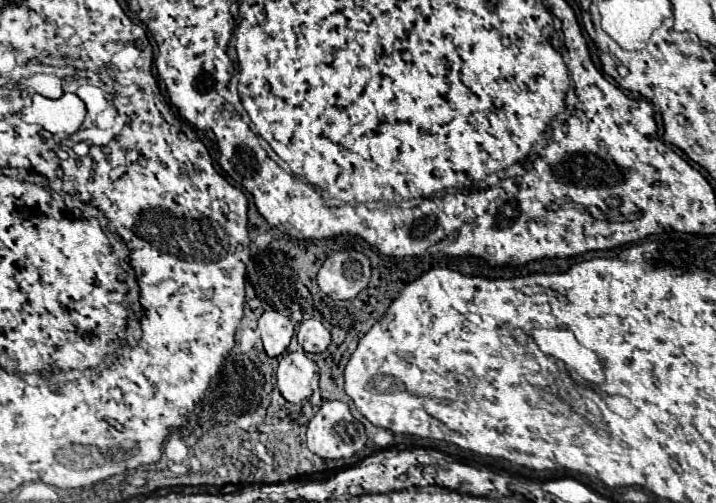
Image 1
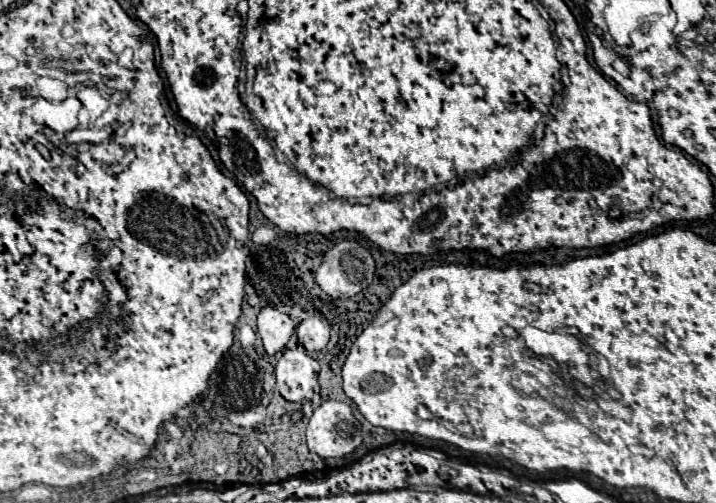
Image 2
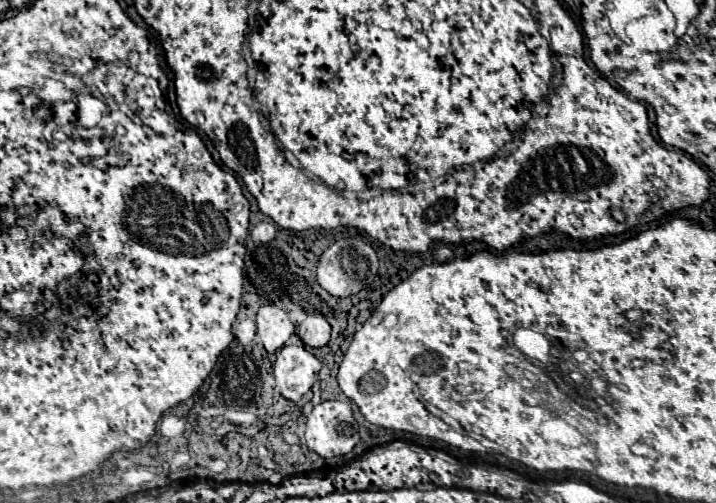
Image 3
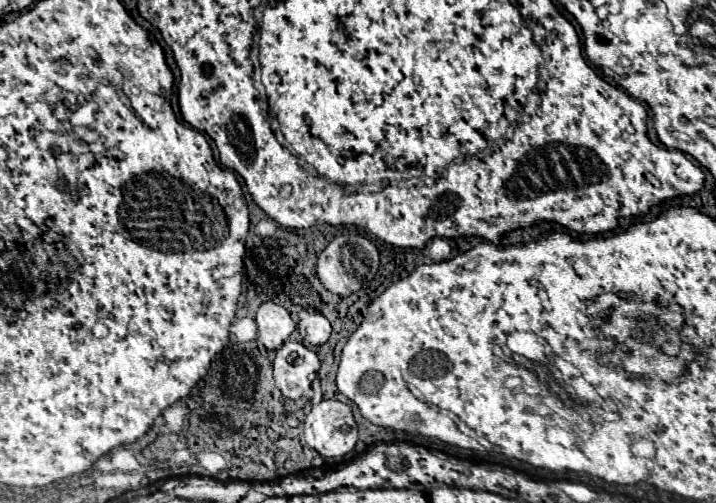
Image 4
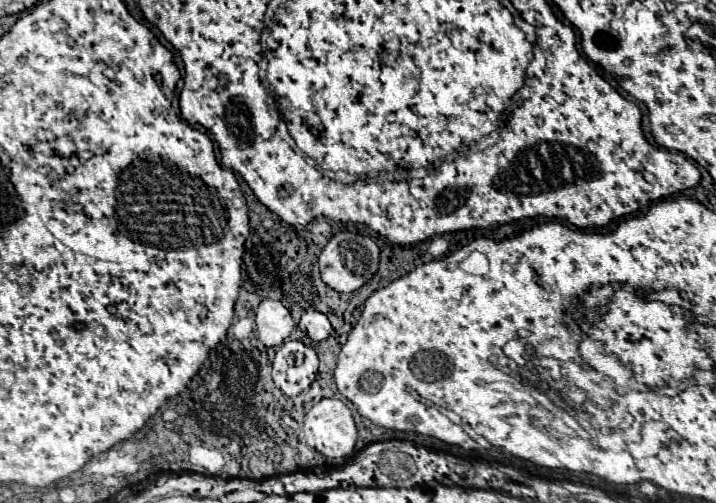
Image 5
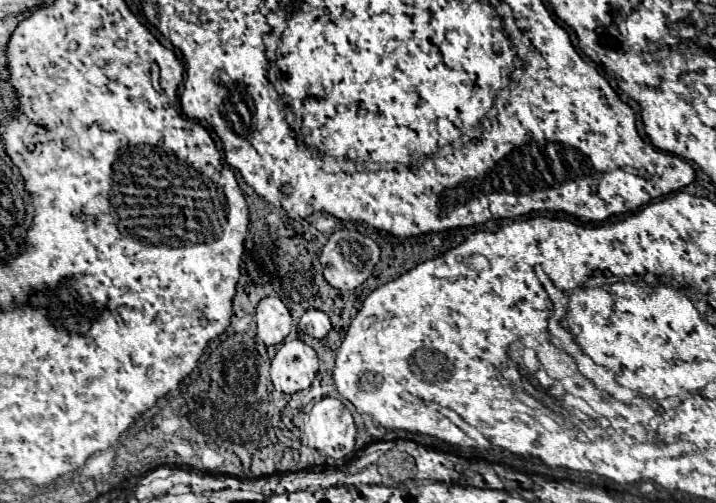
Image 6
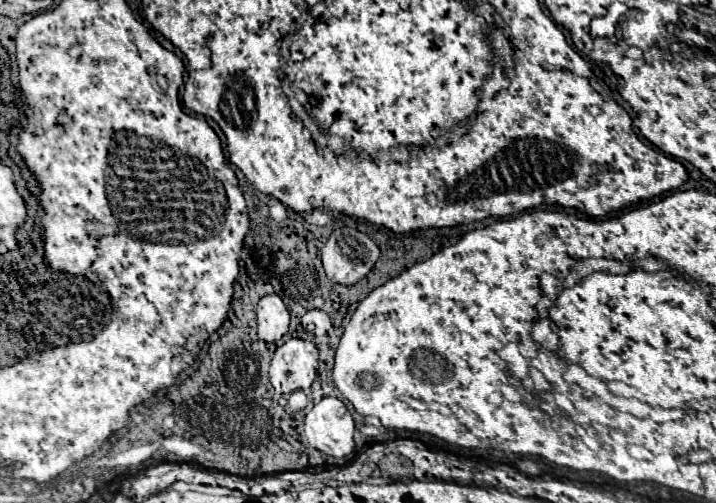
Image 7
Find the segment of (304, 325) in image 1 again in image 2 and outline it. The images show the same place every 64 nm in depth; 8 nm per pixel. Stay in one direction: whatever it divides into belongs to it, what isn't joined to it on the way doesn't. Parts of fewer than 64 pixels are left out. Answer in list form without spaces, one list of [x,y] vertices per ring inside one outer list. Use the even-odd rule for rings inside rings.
[[[316,314],[302,320],[296,328],[296,334],[306,350],[322,350],[330,340],[330,324],[320,314]]]

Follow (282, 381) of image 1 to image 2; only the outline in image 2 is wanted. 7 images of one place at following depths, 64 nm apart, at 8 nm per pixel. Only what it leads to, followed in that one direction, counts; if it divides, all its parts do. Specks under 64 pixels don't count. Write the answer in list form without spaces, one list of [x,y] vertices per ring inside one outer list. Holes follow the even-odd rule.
[[[288,348],[282,352],[274,372],[276,390],[288,402],[300,402],[318,384],[320,364],[314,358],[310,358],[304,348]]]

